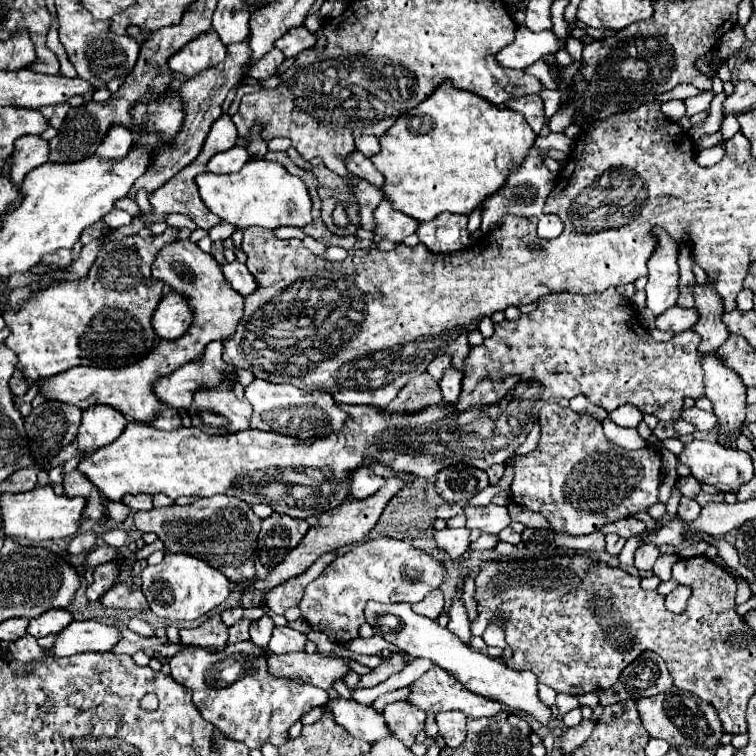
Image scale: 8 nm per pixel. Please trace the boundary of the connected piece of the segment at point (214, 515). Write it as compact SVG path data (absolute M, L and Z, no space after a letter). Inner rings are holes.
M211 496L197 498L189 506L153 508L147 512L135 512L135 526L141 532L155 532L165 542L169 552L183 552L205 560L209 566L221 570L231 582L241 578L253 578L255 574L255 546L259 534L259 518L251 506L235 496Z

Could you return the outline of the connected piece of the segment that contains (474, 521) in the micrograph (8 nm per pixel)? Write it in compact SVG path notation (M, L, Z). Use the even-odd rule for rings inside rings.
M487 504L487 506L465 506L463 514L467 516L467 528L479 528L489 534L499 534L503 528L511 524L511 516L507 506Z

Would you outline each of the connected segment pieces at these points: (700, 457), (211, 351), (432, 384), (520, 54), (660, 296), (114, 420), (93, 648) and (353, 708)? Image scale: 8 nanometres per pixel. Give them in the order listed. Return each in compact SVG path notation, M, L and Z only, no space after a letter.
M693 440L691 444L685 446L681 452L679 460L691 468L691 474L705 484L715 486L721 492L737 492L741 484L749 482L753 478L753 462L747 452L735 450L735 448L725 448L719 442L703 442L703 440Z
M215 340L215 342L211 342L205 348L205 352L197 360L187 362L185 366L181 366L179 370L175 370L173 374L159 378L155 382L155 386L153 386L153 390L159 396L159 400L167 402L173 408L189 408L193 396L199 390L219 390L221 386L229 386L231 388L235 382L239 382L237 374L235 374L235 368L223 360L223 342Z
M421 374L421 376L411 378L411 382L407 382L401 394L387 406L387 412L411 414L411 412L421 412L427 406L435 406L439 402L443 402L441 388L429 374Z
M527 26L517 28L517 38L513 44L505 46L499 50L497 60L501 66L507 68L527 68L539 58L545 58L549 54L555 54L561 50L561 40L553 34L553 30L543 30L543 32L533 32Z
M655 230L657 236L657 248L655 256L649 258L649 282L645 286L647 294L647 308L659 316L667 308L675 306L677 302L677 280L679 280L679 268L677 268L677 242L663 230Z
M95 404L83 410L83 420L79 426L79 452L93 452L105 444L111 444L127 426L125 416L105 404Z
M95 620L71 622L55 636L53 646L47 648L47 656L63 658L79 652L107 652L115 646L115 642L119 642L115 626Z
M343 698L329 700L327 706L331 708L335 722L355 738L375 744L387 736L393 736L383 714L377 712L373 706L363 706L355 700L343 700Z

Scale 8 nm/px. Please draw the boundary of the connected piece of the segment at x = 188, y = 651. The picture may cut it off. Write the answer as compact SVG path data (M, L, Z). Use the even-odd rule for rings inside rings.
M251 640L247 642L237 642L237 644L227 644L219 652L209 652L205 648L191 648L187 646L185 650L177 652L171 660L171 678L185 688L193 692L193 700L201 716L215 724L227 738L235 742L243 742L249 750L261 748L265 742L271 742L273 746L283 746L289 740L289 728L293 722L301 718L301 714L309 712L313 706L325 706L329 700L329 694L319 688L307 688L305 684L289 678L275 678L269 674L269 664L267 664L267 648L261 648L253 644Z

